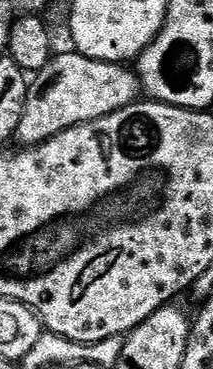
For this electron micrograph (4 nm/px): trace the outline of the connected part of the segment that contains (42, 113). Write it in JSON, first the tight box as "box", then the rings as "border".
{"box":[18,51,141,147],"border":[[[68,51],[52,56],[40,73],[34,74],[27,87],[25,111],[19,124],[18,144],[23,147],[40,145],[69,127],[101,119],[110,113],[134,105],[141,97],[139,78],[126,64],[114,61],[94,61],[85,55]]]}

